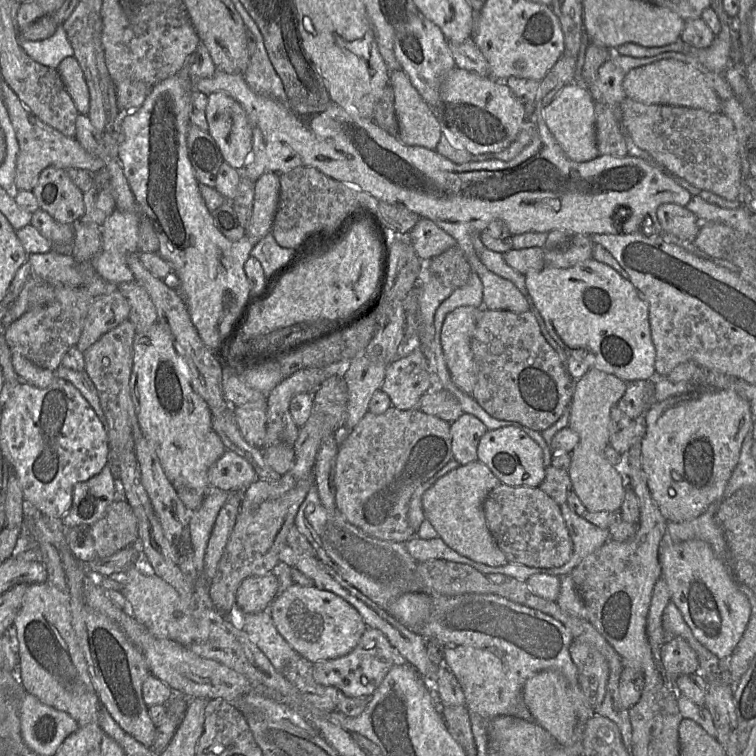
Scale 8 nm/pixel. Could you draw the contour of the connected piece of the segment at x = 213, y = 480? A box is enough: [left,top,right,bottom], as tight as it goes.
[207,450,259,491]

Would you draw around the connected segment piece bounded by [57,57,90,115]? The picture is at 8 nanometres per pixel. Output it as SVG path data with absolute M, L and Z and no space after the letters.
M67 57L57 68L63 83L80 114L87 115L90 108L89 89L81 66L75 57Z

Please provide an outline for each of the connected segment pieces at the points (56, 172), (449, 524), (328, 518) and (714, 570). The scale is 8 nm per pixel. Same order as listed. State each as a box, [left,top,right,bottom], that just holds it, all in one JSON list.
[[32,167,85,225],[422,460,508,566],[294,483,424,611],[659,538,751,661]]

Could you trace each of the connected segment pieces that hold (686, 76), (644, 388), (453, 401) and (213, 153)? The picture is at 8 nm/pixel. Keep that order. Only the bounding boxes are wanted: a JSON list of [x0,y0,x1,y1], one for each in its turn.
[[622,59,722,113],[618,378,654,420],[417,385,464,423],[187,123,224,188]]

